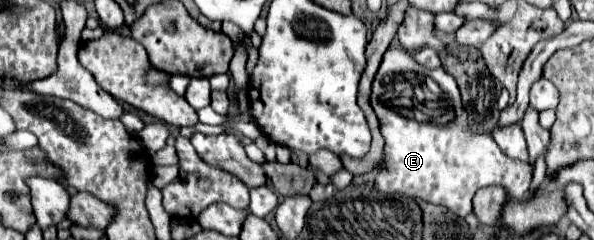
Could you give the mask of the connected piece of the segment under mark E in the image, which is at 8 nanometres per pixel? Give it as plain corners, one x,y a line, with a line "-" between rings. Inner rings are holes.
391,47
387,49
385,57
383,57
383,65
379,67
377,71
377,77
373,81
373,93
371,93
371,105
375,107
377,111
377,117
379,117
379,123
381,123
381,133
385,137
385,159
381,163
381,173
375,181
375,189
391,199
395,197
419,197
423,201
429,201
429,203
435,203
435,205
441,205
441,207
447,207
449,211
453,211
457,217
465,217
473,211
471,207
471,199
473,195
481,189
481,187
489,187
489,185
503,185
509,193
509,197
517,197
517,199
523,199
527,193
529,193
529,185
531,185
531,175
533,175
533,167
529,167
529,163
523,163
523,161
517,161
517,159
509,159
507,155
501,153
501,149
497,147
497,143
493,141
491,135
477,135
469,129
467,125
467,113
461,105
461,95
459,95
459,89
457,89
457,83
455,79
443,69
423,69
421,65
417,65
413,59
411,59
411,53
407,53
405,49
401,47
-
405,71
417,71
417,73
423,73
427,77
435,77
435,83
439,83
439,87
443,89
443,93
447,93
447,97
451,97
451,107
455,111
455,121
445,125
445,127
435,127
435,125
427,125
427,123
417,123
413,119
407,119
403,117
399,112
389,109
383,104
383,101
379,101
379,97
383,97
383,87
385,87
385,77
387,75
393,75
393,73
405,73

